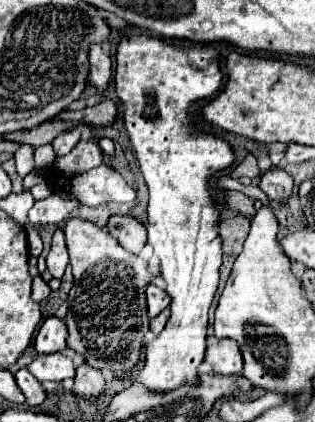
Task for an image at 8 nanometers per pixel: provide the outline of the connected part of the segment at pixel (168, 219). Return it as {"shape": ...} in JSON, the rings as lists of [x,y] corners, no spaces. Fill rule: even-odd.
{"shape":[[[150,33],[126,35],[118,41],[116,49],[116,73],[114,85],[118,99],[124,107],[124,125],[130,143],[140,159],[140,171],[146,179],[150,199],[148,199],[148,243],[154,247],[154,255],[162,265],[162,279],[166,281],[166,291],[172,297],[172,317],[164,331],[150,343],[146,343],[146,365],[140,369],[140,383],[152,391],[164,393],[178,389],[184,383],[196,383],[196,369],[204,359],[206,351],[206,327],[208,311],[218,289],[220,265],[222,265],[222,239],[218,235],[220,207],[214,195],[214,179],[218,173],[230,169],[236,161],[234,149],[228,141],[202,131],[194,119],[194,105],[212,99],[222,87],[220,71],[220,49],[214,45],[172,45],[166,39]]]}

